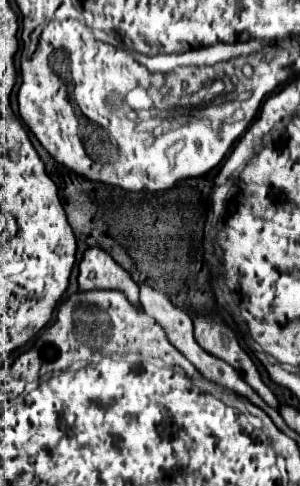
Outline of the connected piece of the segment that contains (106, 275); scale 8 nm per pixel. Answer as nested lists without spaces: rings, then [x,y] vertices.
[[[88,248],[78,266],[78,284],[82,290],[98,290],[98,288],[114,288],[122,290],[134,304],[138,302],[138,284],[116,264],[108,258],[108,252],[102,248]]]

